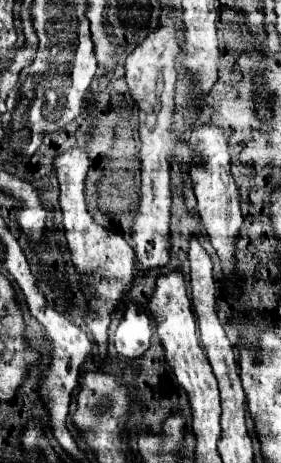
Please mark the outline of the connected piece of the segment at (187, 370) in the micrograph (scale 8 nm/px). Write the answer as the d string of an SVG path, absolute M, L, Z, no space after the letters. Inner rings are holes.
M175 270L167 276L159 276L155 282L155 288L151 290L149 302L147 302L147 310L155 322L157 334L161 338L163 350L165 350L165 362L169 364L169 368L173 370L177 384L189 394L189 402L191 402L191 412L193 412L193 432L197 438L219 438L219 414L221 414L221 406L219 406L219 388L217 388L217 380L211 372L209 360L199 344L199 336L197 336L197 324L195 324L195 316L191 312L191 302L187 296L187 286L183 280L181 270Z

